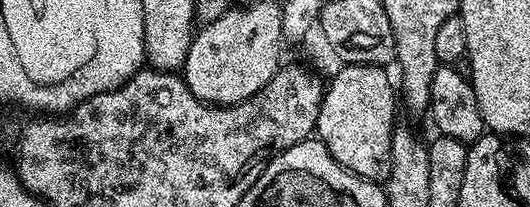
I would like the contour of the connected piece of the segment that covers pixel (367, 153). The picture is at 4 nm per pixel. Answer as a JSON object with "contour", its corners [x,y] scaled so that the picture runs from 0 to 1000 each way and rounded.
{"contour":[[[645,309],[643,338],[630,362],[623,391],[617,391],[617,425],[611,435],[606,512],[602,517],[602,575],[598,580],[596,657],[617,710],[617,729],[625,729],[628,763],[640,783],[655,826],[662,826],[670,845],[689,860],[691,874],[709,874],[725,884],[734,870],[734,831],[738,826],[738,671],[742,667],[742,628],[745,589],[742,589],[742,469],[745,488],[745,411],[734,396],[734,372],[725,329],[715,314],[655,314]]]}

